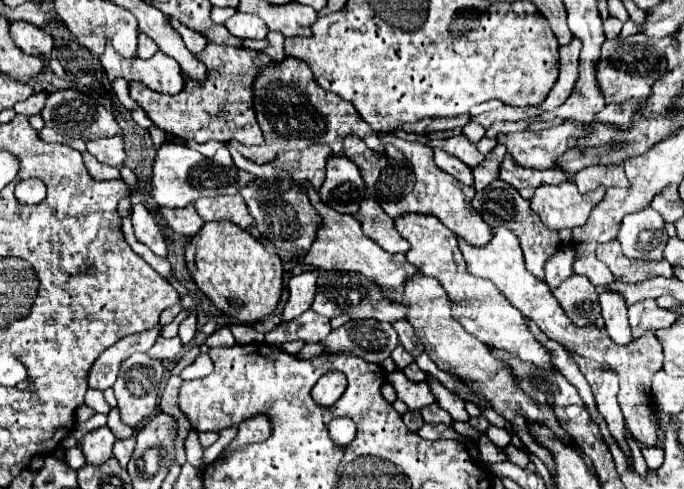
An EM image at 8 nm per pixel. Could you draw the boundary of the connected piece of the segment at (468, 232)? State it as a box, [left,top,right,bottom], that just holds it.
[384,134,490,246]

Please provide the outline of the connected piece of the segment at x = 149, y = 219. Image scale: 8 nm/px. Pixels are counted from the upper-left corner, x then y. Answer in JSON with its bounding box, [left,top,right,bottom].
[132,202,166,258]

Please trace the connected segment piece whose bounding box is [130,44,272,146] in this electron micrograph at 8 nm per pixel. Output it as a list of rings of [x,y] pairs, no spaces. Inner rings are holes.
[[[206,44],[206,48],[200,54],[196,54],[196,58],[206,66],[204,80],[186,78],[184,72],[180,72],[184,78],[184,90],[174,96],[158,94],[140,82],[130,82],[130,96],[144,108],[148,118],[158,128],[178,138],[196,140],[196,142],[206,142],[206,140],[228,142],[236,138],[246,146],[262,144],[262,132],[256,122],[252,96],[250,96],[250,78],[254,78],[254,68],[272,62],[270,56],[246,48]]]

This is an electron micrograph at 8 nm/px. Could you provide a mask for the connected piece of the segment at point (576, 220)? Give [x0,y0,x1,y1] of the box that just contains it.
[532,180,604,230]

